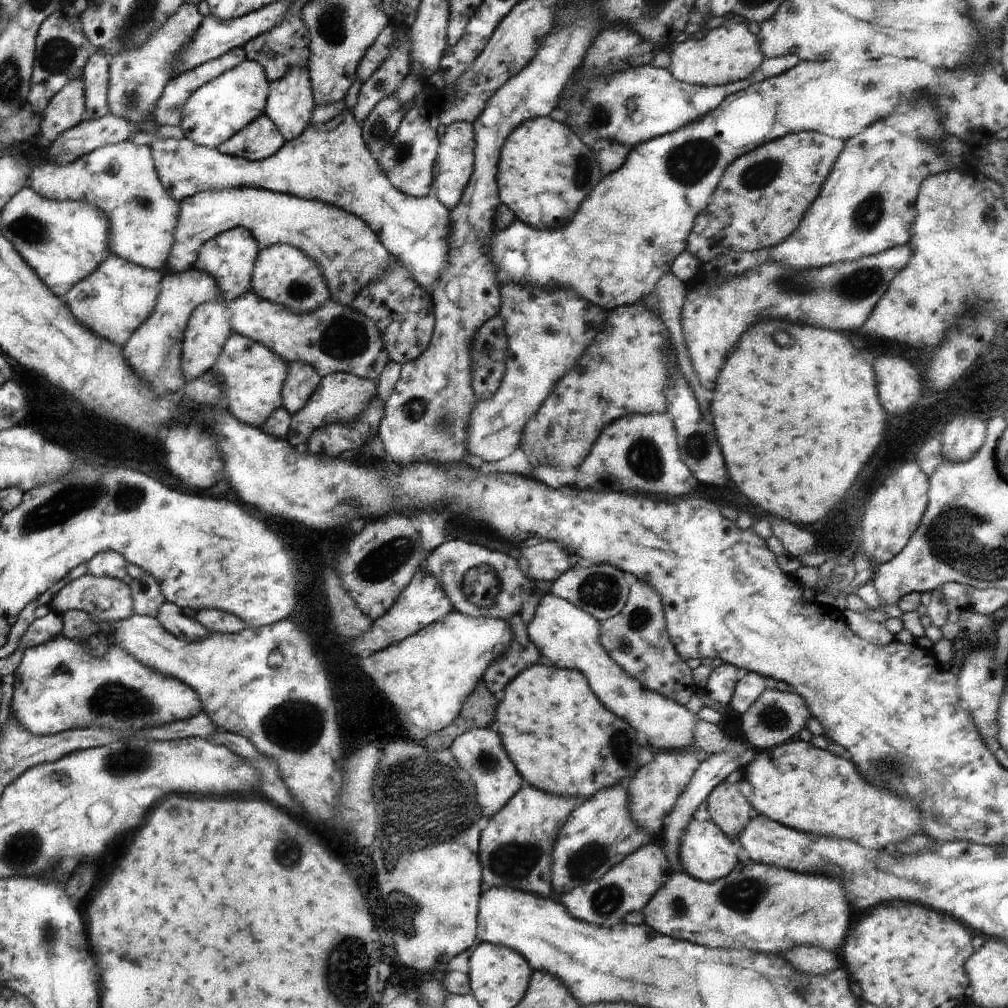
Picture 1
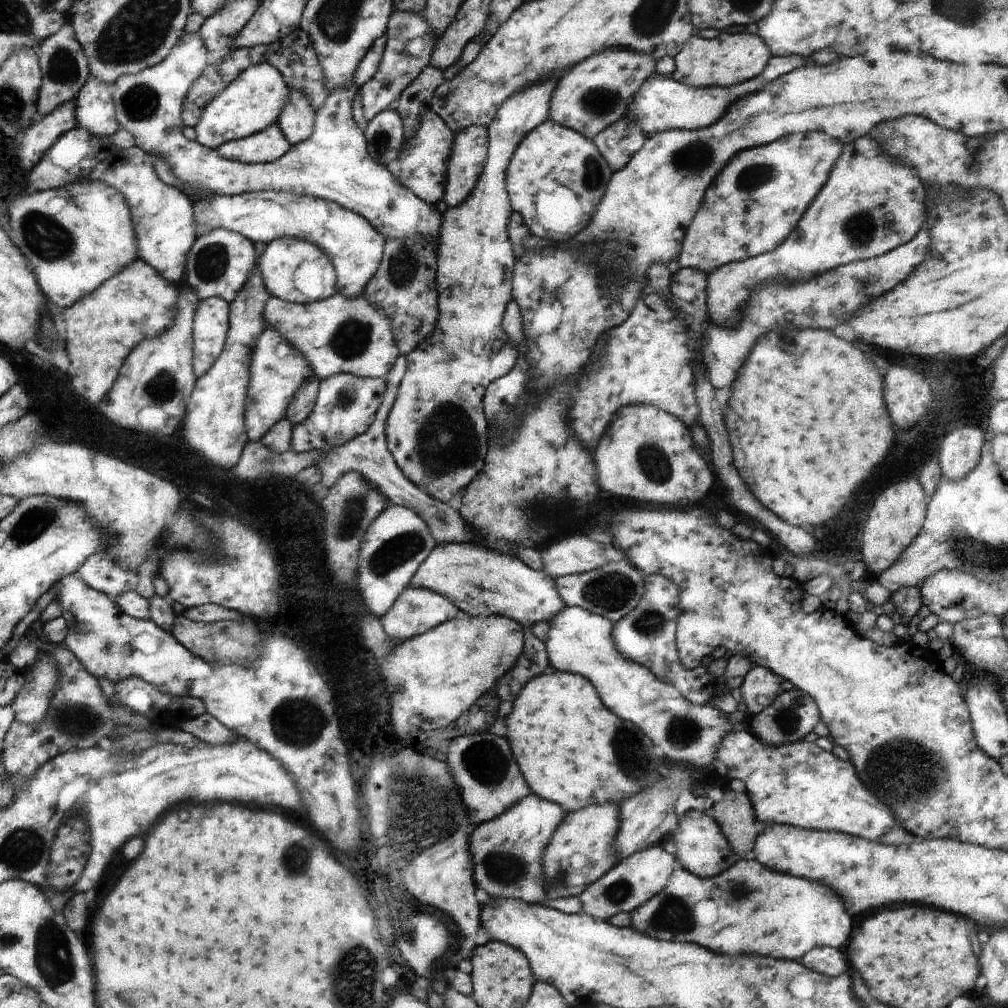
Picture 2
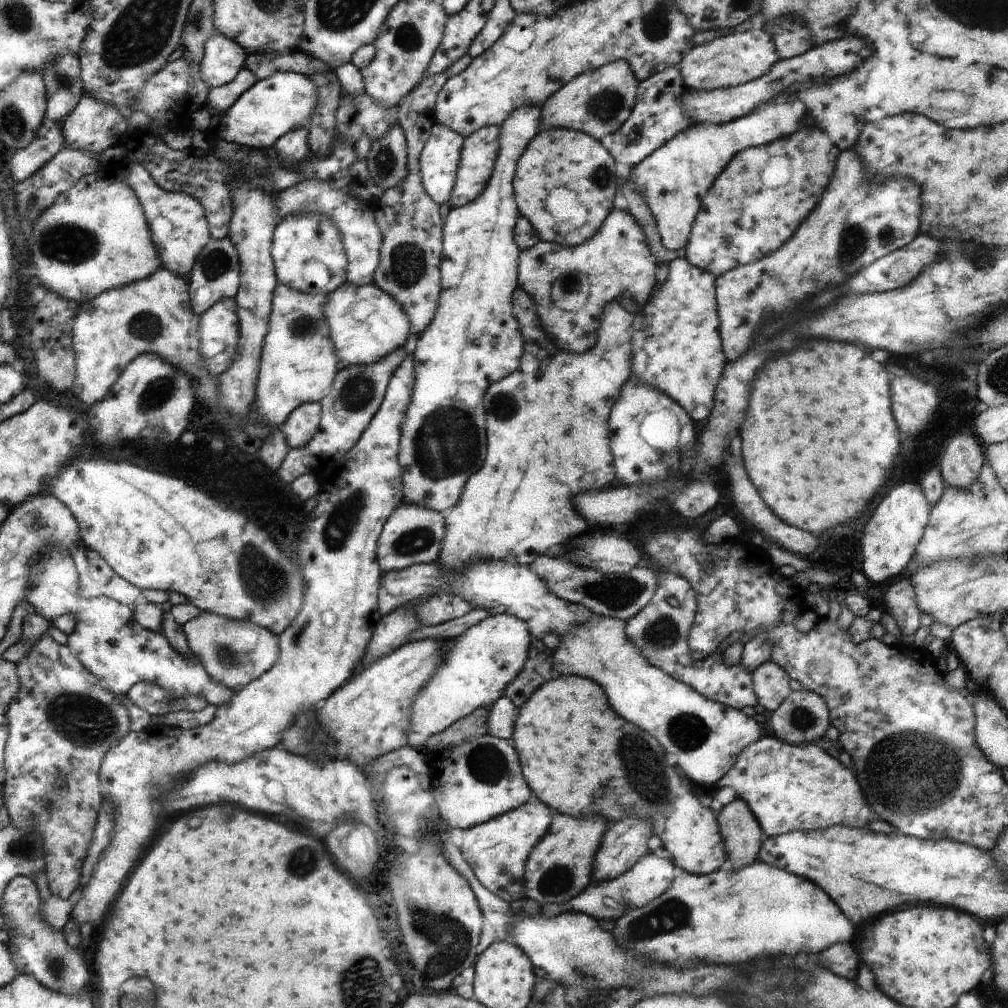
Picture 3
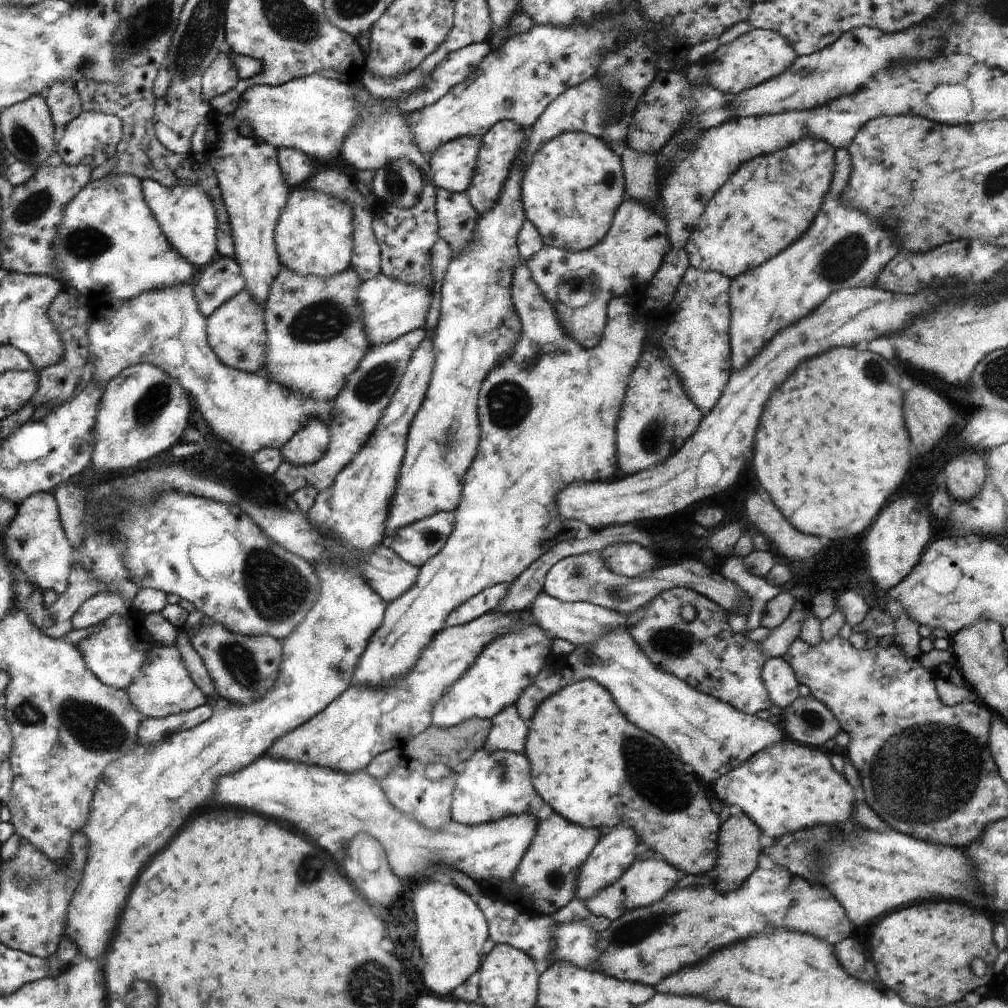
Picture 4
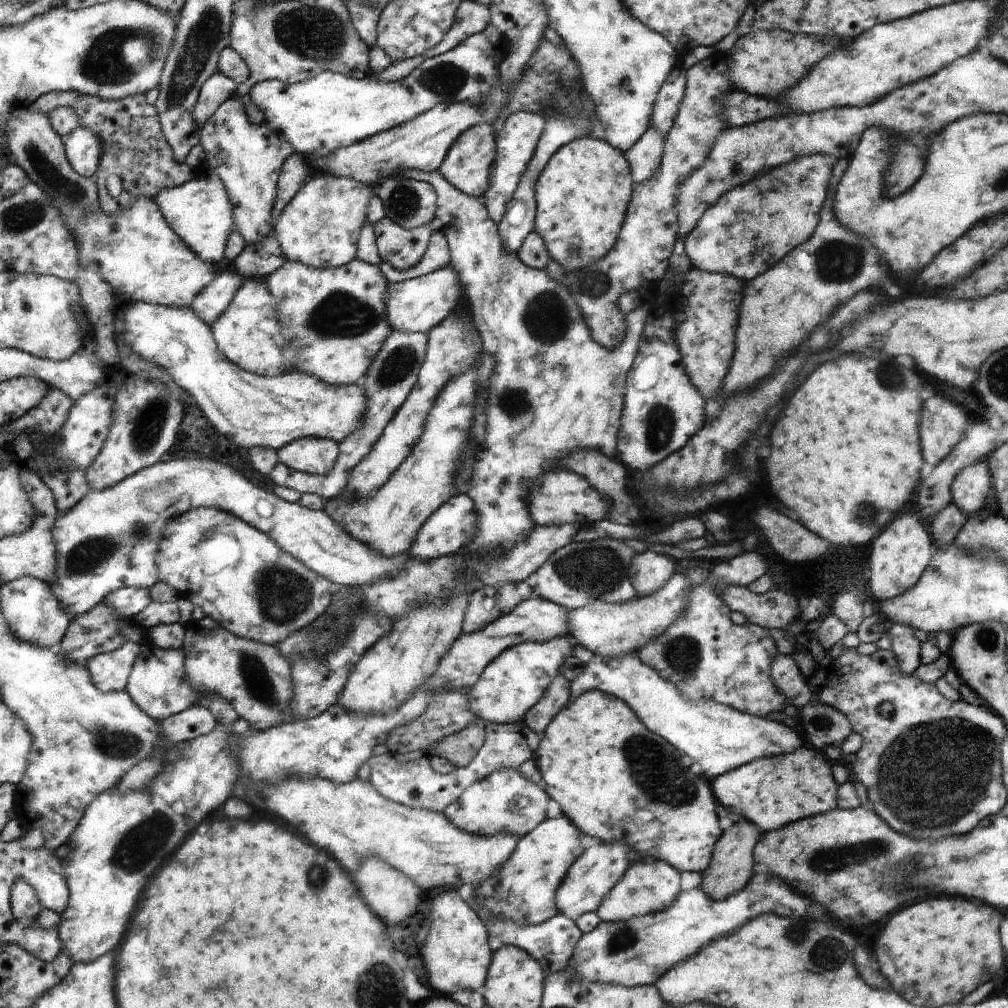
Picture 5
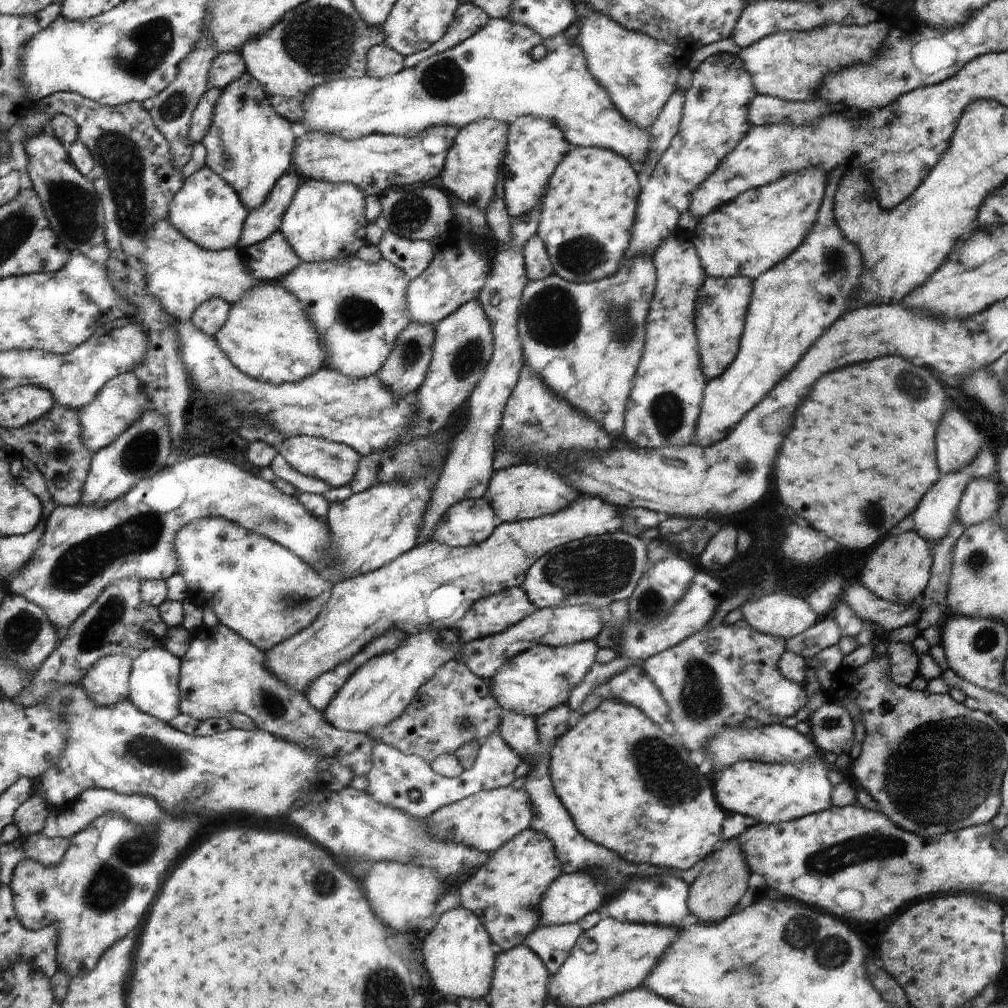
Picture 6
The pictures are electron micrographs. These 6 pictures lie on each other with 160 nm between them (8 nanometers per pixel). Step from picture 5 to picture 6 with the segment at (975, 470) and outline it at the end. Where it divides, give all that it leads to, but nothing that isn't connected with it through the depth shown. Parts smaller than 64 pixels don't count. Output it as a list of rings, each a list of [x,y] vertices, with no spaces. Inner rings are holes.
[[[995,478],[972,479],[964,489],[957,512],[964,528],[995,518],[999,512],[998,495],[1000,485]]]

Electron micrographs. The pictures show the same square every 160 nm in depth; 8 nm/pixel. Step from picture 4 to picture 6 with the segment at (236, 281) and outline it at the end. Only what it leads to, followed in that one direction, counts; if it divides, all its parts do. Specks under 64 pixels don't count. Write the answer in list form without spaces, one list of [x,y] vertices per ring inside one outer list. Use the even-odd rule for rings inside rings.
[[[210,299],[198,308],[191,324],[204,334],[216,336],[230,316],[231,305],[222,299]]]

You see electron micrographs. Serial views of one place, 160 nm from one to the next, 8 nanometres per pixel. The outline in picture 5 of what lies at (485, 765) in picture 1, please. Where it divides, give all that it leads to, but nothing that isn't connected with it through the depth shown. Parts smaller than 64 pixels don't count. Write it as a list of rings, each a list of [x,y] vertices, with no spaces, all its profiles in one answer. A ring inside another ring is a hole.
[[[503,769],[480,783],[471,784],[458,800],[443,812],[458,828],[481,837],[530,834],[546,819],[549,794],[527,780],[518,769]]]

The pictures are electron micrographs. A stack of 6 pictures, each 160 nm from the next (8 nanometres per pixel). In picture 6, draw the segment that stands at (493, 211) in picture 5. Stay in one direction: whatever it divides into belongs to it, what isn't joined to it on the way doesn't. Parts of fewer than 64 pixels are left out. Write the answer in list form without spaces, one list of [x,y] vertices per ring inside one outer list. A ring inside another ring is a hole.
[[[532,115],[521,116],[512,125],[512,144],[507,144],[507,154],[502,166],[505,205],[511,217],[530,213],[546,192],[550,177],[571,148],[561,128],[552,121]]]

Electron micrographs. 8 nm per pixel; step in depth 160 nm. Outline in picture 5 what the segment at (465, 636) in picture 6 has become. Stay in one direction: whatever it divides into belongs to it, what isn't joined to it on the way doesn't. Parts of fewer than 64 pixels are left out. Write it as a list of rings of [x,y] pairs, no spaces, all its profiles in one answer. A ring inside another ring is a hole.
[[[531,581],[484,587],[470,594],[462,632],[469,635],[493,623],[500,615],[508,614],[518,604],[528,600],[533,592]]]

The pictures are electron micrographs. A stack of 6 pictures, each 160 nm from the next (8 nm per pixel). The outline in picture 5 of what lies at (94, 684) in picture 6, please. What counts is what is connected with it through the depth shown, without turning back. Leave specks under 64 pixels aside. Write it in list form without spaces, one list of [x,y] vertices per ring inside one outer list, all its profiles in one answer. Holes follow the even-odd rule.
[[[124,642],[120,648],[86,662],[96,688],[102,692],[125,691],[142,643]]]

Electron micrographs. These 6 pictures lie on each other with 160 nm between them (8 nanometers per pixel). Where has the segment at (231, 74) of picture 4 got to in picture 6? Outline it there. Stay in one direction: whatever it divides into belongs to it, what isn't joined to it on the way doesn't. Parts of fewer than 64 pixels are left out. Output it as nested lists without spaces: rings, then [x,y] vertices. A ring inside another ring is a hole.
[[[208,89],[196,105],[189,126],[189,137],[193,143],[192,146],[198,142],[203,142],[207,136],[207,132],[214,122],[215,104],[218,102],[220,95],[221,90]]]

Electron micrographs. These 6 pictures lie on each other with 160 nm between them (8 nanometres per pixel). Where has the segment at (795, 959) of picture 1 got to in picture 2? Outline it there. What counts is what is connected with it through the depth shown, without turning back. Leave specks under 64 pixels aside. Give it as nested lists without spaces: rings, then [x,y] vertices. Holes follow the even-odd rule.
[[[814,947],[801,959],[800,962],[806,968],[827,977],[837,977],[842,973],[851,972],[850,962],[843,949]]]

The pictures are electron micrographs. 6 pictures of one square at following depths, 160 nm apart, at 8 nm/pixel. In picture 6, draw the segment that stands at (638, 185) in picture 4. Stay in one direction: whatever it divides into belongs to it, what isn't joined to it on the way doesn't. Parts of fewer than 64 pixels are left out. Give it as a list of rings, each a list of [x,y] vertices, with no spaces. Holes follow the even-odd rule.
[[[675,89],[664,108],[660,111],[659,117],[650,127],[653,136],[653,146],[651,147],[649,158],[641,167],[637,168],[638,172],[651,174],[655,162],[660,160],[661,154],[668,148],[672,137],[678,132],[684,103],[685,90]]]

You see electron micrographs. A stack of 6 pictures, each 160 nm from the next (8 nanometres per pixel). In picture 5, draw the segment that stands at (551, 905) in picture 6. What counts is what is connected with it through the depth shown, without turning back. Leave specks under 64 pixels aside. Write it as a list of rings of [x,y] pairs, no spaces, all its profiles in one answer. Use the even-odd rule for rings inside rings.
[[[623,841],[600,843],[582,851],[569,868],[568,874],[556,891],[557,912],[575,921],[584,912],[596,912],[602,899],[628,870],[627,853],[630,850]]]

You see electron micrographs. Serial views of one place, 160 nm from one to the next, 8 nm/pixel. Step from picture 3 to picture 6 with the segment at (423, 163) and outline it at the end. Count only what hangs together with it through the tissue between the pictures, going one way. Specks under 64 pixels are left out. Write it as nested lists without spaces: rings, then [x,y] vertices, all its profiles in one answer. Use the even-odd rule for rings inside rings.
[[[479,119],[459,129],[448,149],[439,185],[463,203],[486,210],[496,195],[496,182],[507,154],[508,133],[509,125],[496,119]]]

